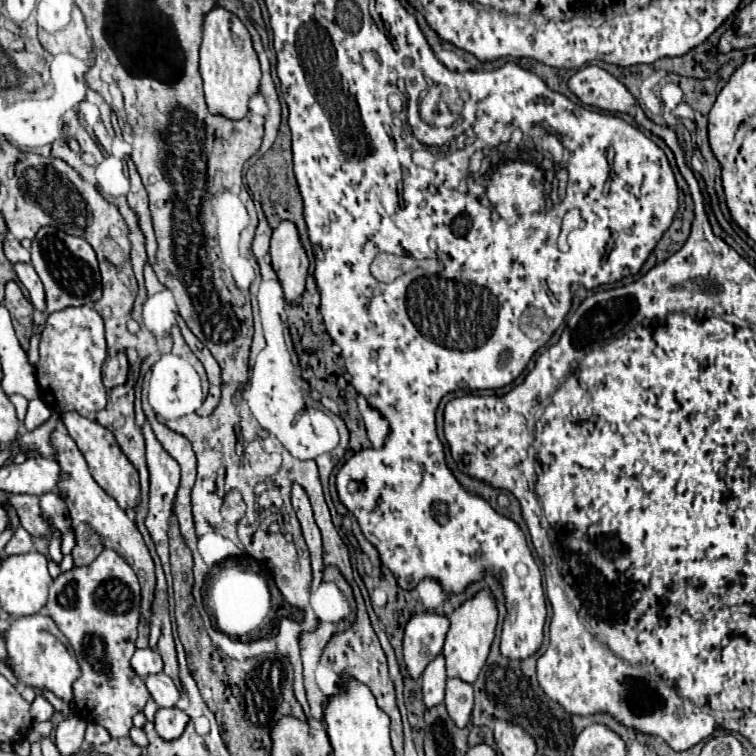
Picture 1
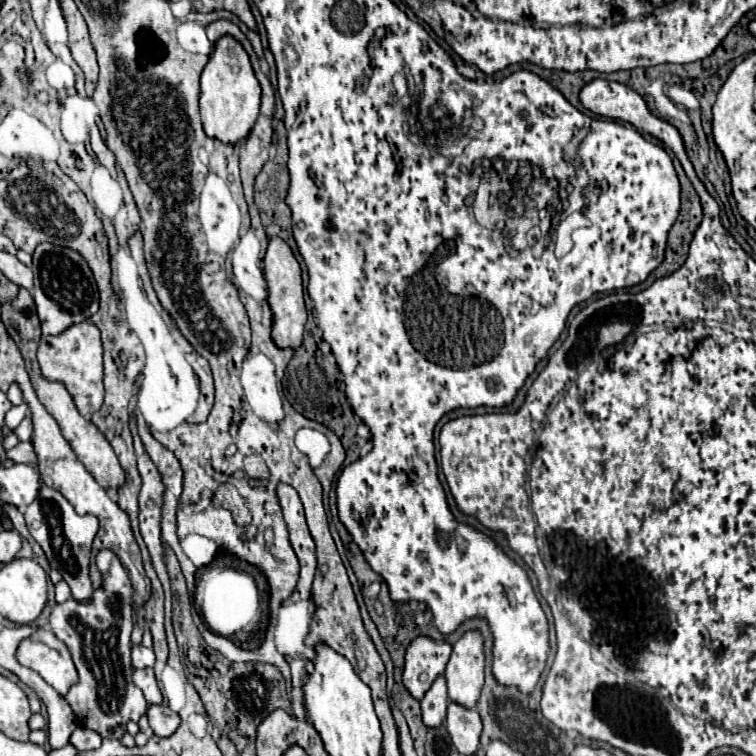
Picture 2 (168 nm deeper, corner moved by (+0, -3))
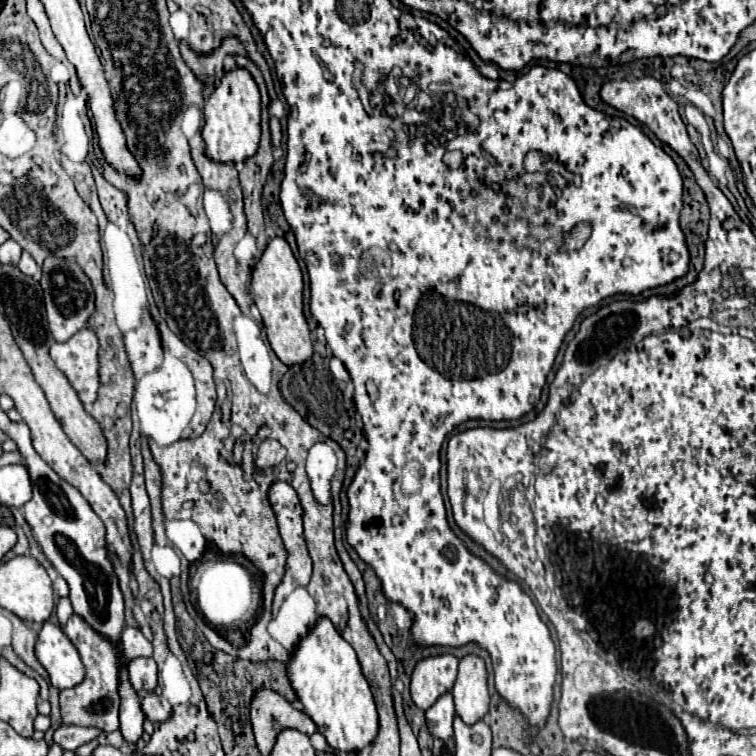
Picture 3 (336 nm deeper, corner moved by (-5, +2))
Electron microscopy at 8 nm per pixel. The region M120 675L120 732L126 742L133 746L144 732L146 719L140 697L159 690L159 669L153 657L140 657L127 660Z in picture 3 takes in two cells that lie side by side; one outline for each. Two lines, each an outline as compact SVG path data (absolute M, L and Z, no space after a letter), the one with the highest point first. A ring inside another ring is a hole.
M153 657L127 660L125 667L128 672L128 682L137 695L142 696L159 690L159 669Z
M123 666L121 670L121 707L119 711L120 732L126 742L133 746L141 738L144 732L144 721L146 719L140 704L140 695L128 682L128 672Z

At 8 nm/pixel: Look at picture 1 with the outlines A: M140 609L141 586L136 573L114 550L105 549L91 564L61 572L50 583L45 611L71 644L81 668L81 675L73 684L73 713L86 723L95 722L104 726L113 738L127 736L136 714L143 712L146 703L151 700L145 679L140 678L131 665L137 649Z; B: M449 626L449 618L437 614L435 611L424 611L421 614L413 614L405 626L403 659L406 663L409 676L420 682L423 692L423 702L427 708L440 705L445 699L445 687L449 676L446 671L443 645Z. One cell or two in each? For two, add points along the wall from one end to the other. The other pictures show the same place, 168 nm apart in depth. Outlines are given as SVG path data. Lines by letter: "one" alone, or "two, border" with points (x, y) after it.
A: one
B: two, border (442, 653), (438, 653), (425, 666), (418, 680)

